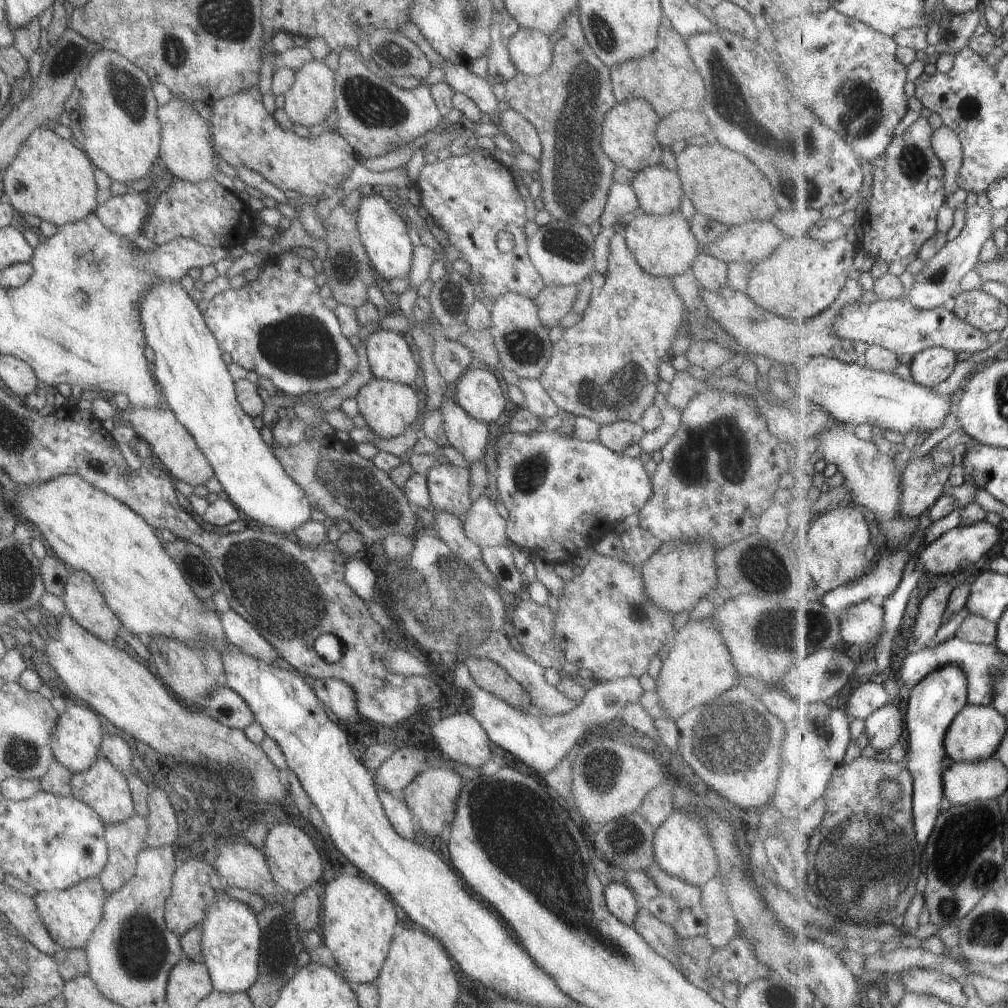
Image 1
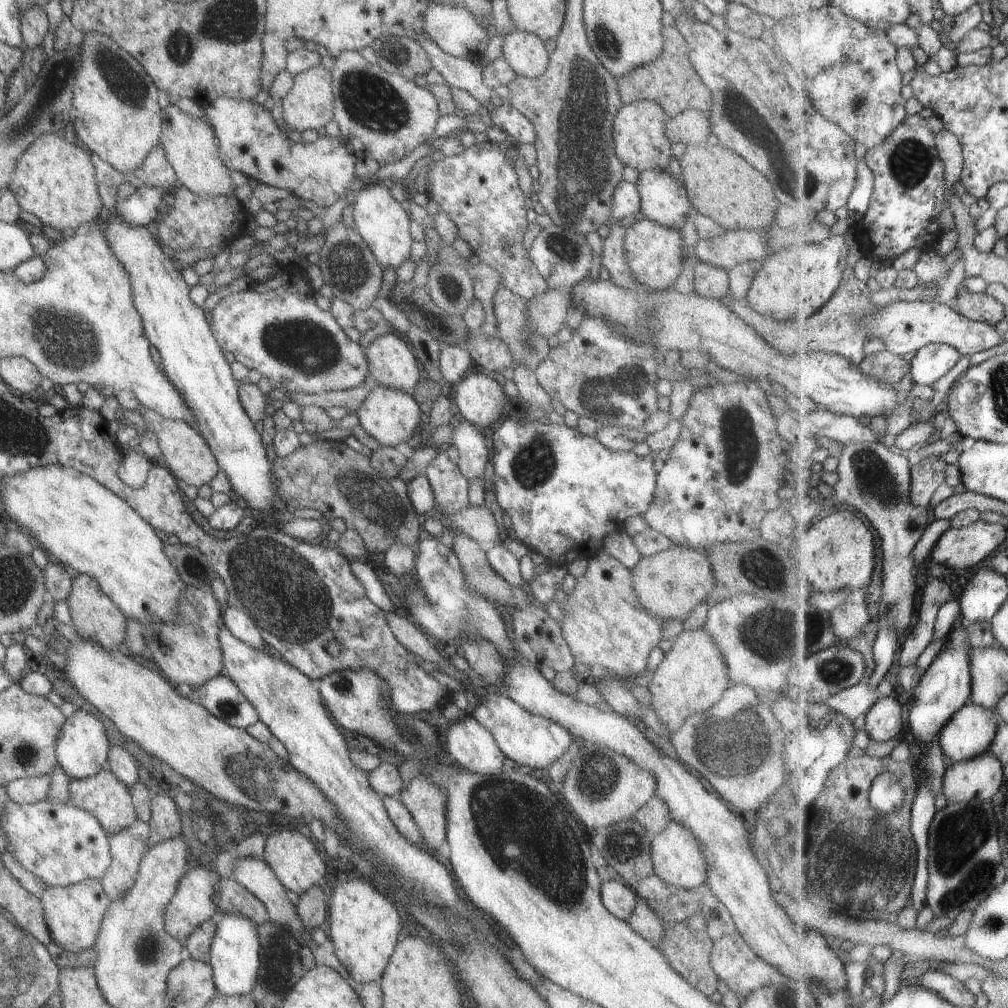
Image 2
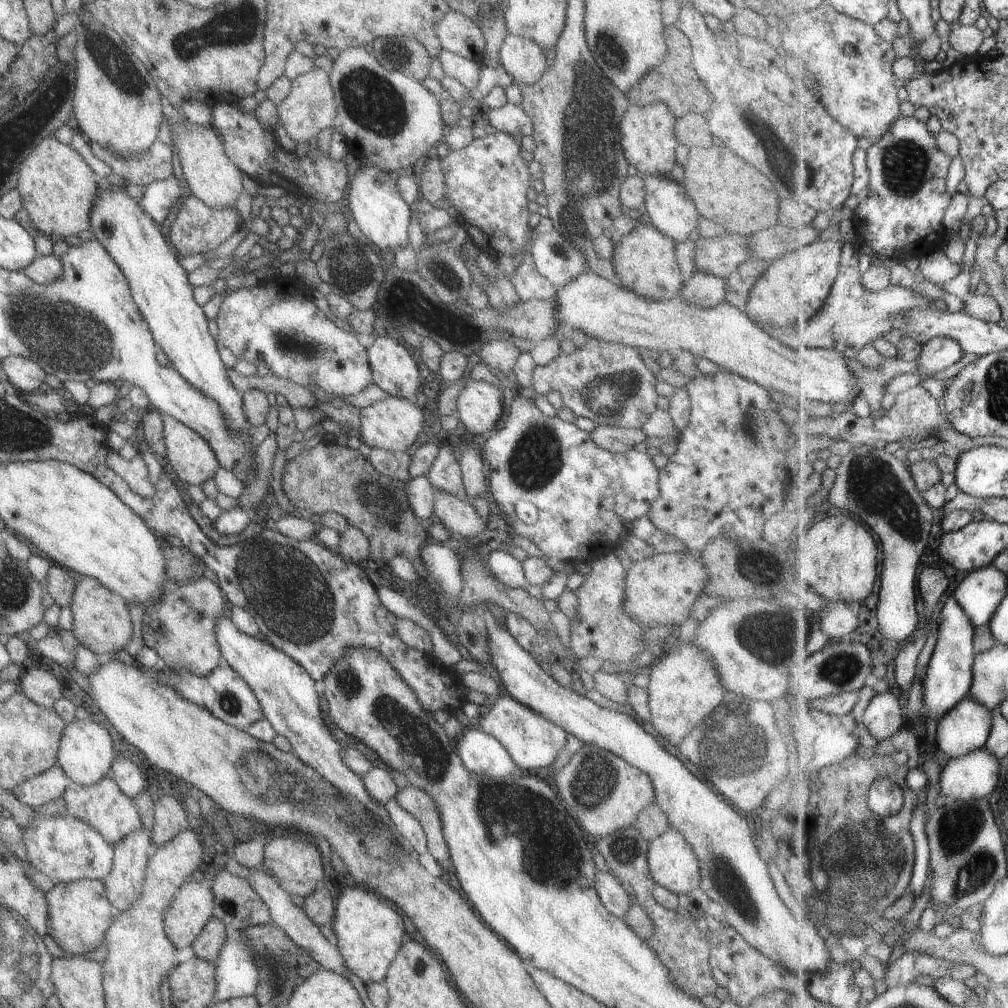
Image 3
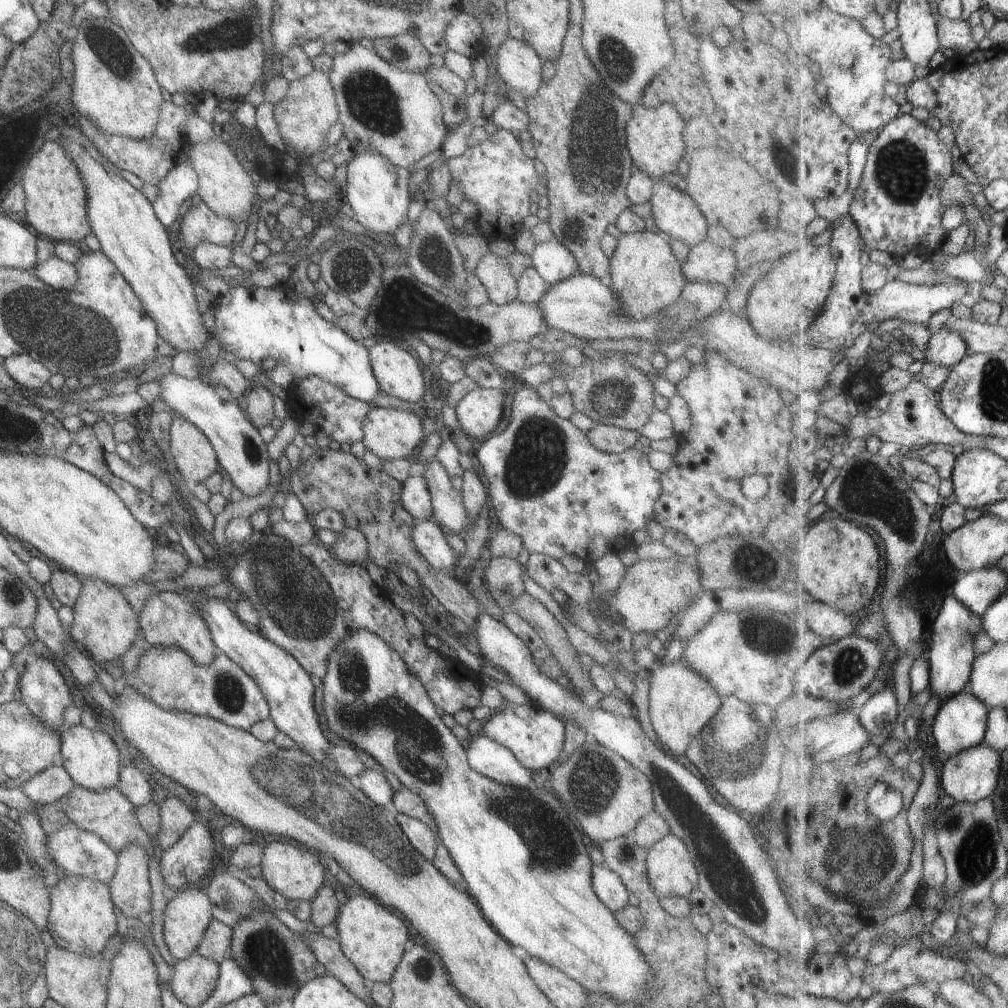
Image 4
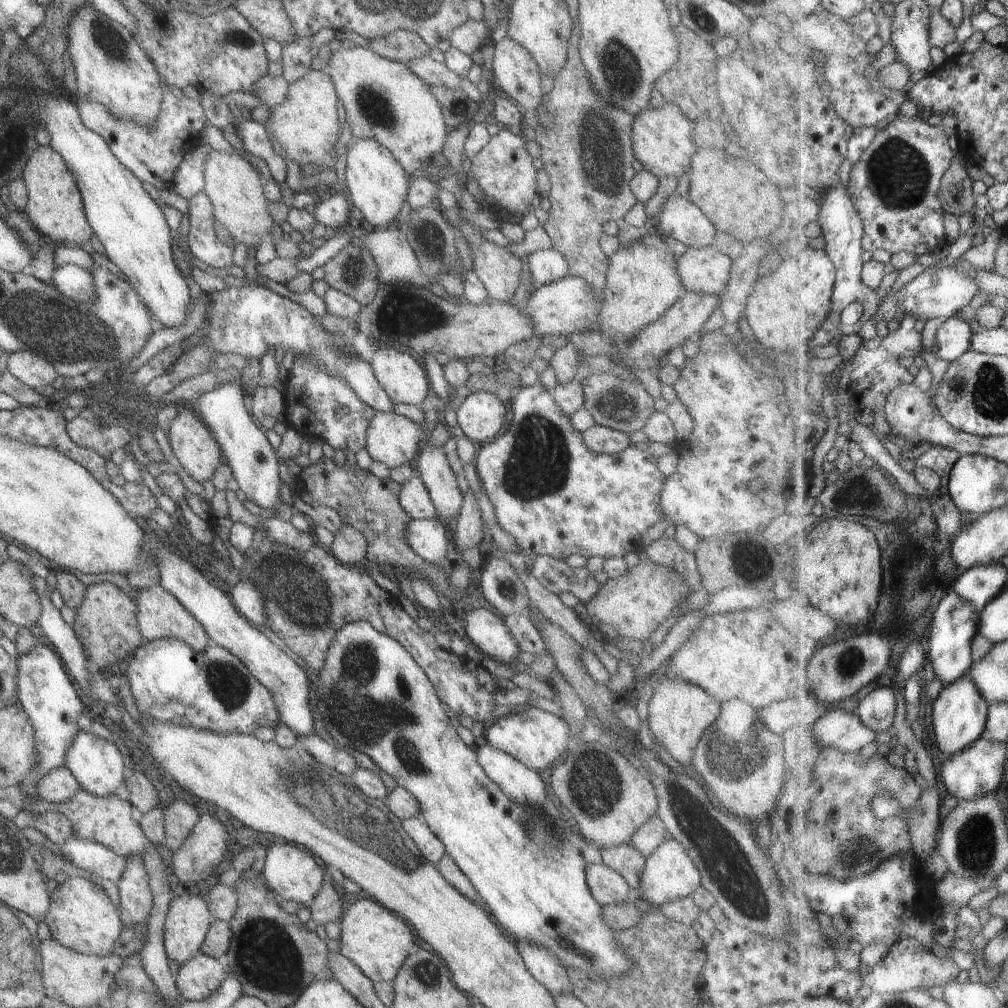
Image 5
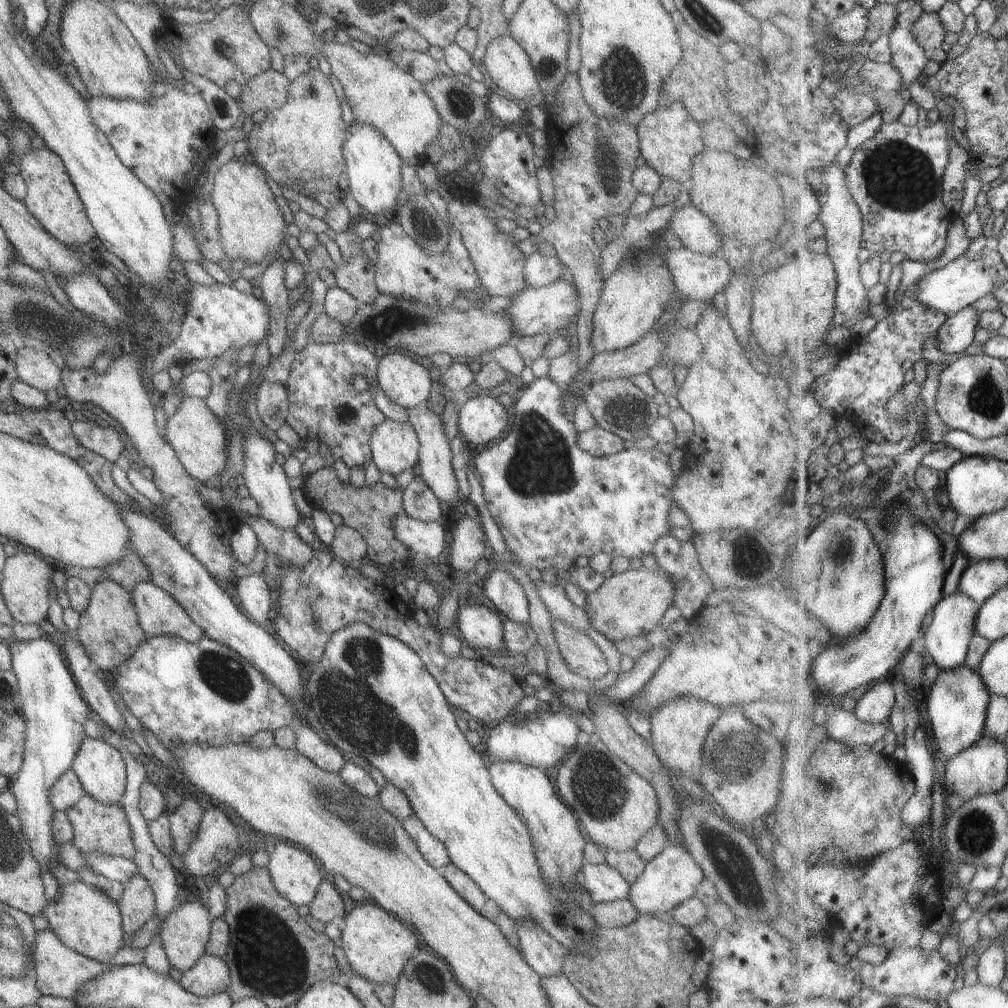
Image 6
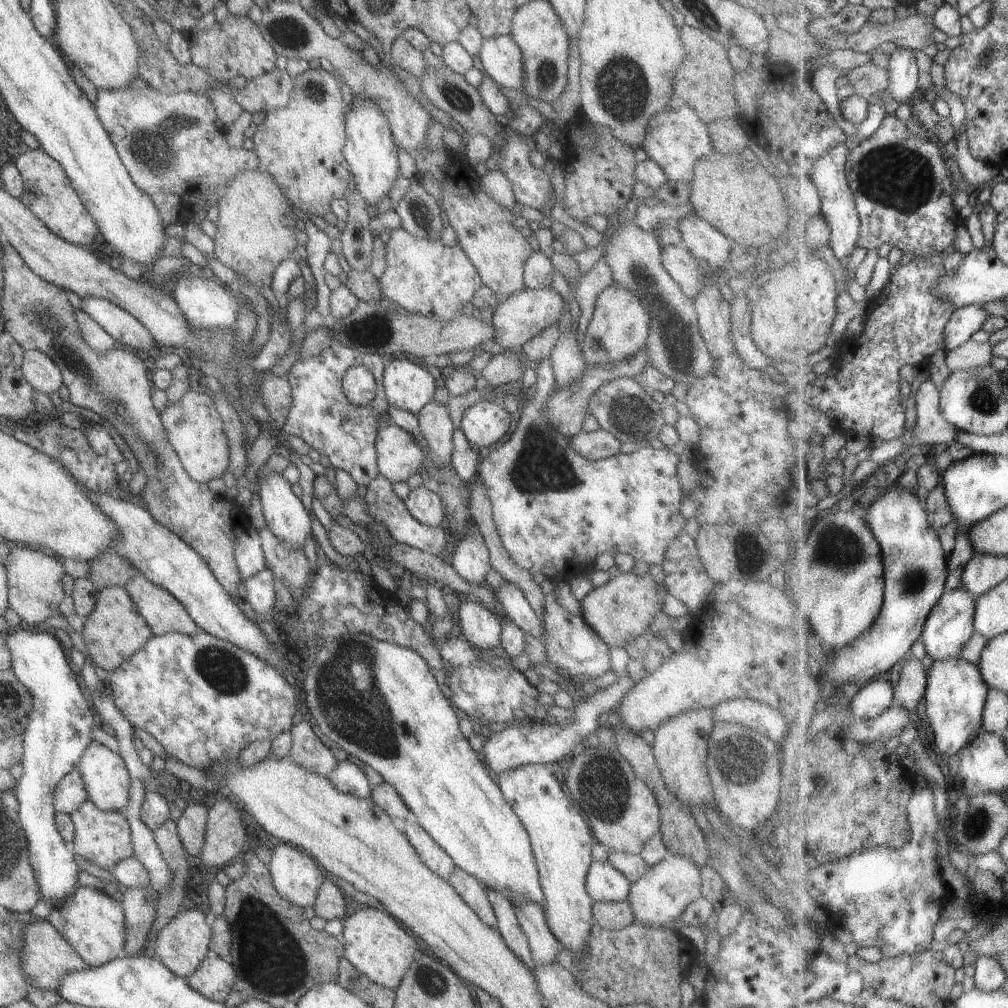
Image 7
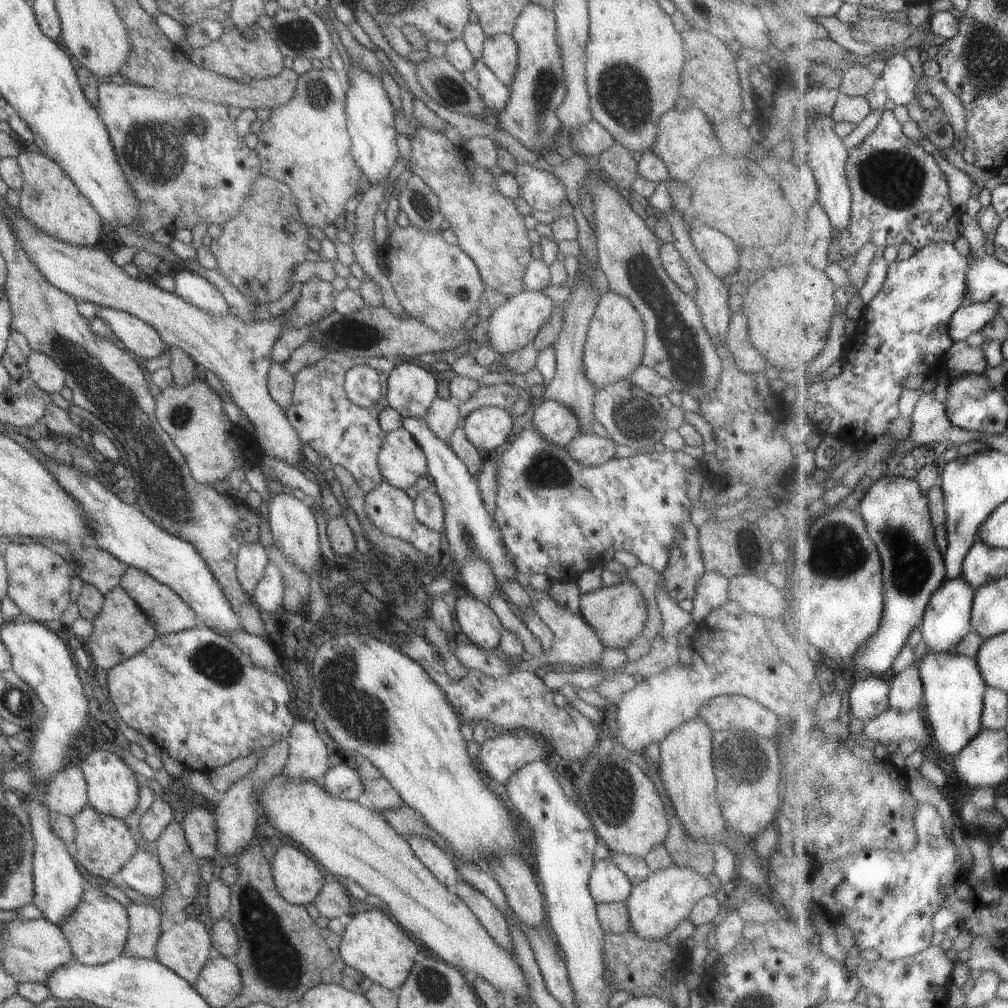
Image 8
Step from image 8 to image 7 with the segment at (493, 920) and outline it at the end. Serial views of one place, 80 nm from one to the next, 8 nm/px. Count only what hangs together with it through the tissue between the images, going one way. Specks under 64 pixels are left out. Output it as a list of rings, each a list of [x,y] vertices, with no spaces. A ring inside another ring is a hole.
[[[455,867],[446,878],[446,881],[453,887],[457,896],[460,896],[461,900],[467,903],[467,906],[481,922],[493,927],[498,932],[494,912],[487,900],[483,886],[477,882],[476,878]]]

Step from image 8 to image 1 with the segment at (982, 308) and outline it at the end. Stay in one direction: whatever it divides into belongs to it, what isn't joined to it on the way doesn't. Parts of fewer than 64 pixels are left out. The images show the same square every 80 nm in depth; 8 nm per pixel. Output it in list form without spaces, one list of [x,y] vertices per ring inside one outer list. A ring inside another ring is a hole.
[[[927,347],[916,354],[909,364],[912,380],[924,387],[932,387],[943,380],[947,380],[955,364],[962,356],[954,350],[943,347]]]

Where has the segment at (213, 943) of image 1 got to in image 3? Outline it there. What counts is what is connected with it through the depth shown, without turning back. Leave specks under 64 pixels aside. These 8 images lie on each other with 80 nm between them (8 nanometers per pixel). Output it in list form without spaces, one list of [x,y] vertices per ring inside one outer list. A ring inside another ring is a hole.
[[[240,931],[227,935],[214,964],[214,993],[209,1006],[254,994],[258,972]]]

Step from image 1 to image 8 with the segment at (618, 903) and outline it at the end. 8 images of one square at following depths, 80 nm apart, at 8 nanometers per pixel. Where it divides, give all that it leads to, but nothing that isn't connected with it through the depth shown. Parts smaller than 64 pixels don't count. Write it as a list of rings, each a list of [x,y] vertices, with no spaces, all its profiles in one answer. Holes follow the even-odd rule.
[[[606,857],[593,863],[586,887],[596,903],[624,903],[633,886]]]

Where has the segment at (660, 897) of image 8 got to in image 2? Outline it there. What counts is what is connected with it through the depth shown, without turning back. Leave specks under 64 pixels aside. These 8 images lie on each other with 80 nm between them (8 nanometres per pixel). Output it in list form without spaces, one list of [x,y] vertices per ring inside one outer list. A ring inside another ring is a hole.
[[[669,821],[665,828],[650,839],[650,861],[652,874],[665,885],[674,886],[677,890],[701,888],[705,878],[706,864],[700,851],[698,841],[684,826]]]

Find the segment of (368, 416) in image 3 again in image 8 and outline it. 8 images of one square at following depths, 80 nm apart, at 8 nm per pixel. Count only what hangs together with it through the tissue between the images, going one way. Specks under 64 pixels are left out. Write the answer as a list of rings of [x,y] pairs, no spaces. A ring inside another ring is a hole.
[[[403,427],[386,433],[376,463],[382,480],[402,491],[412,487],[427,472],[421,449]]]

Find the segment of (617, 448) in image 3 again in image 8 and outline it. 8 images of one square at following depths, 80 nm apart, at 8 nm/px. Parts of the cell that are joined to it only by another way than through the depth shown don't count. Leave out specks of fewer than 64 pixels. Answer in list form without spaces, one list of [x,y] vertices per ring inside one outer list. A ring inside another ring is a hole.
[[[579,433],[565,447],[577,464],[594,467],[609,460],[616,445],[611,439],[599,437],[595,433]]]

